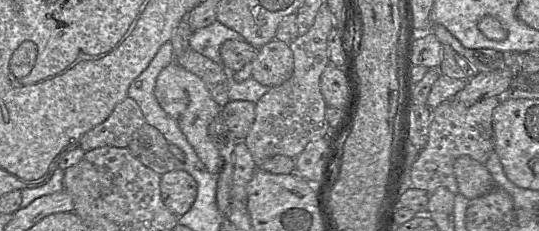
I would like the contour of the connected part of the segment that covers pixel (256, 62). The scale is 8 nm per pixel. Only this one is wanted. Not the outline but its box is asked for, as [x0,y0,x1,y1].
[251,39,293,88]

